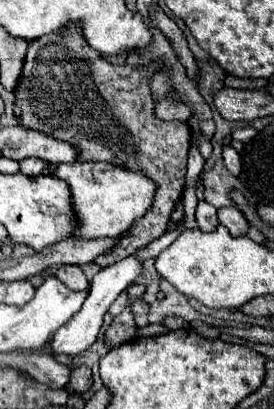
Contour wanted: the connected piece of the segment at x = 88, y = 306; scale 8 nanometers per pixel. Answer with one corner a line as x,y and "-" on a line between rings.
129,256
129,258
123,258
121,262
115,262
107,268
103,268
101,272
95,274
95,278
91,280
91,292
87,296
87,300
83,302
83,308
65,324
61,326
55,334
53,334
53,340
51,340
51,348
55,354
67,354
67,356
75,356
75,354
81,354
83,350
87,350
97,334
99,334
99,328
103,324
103,316
107,312
107,308
111,306
111,302
125,290
133,284
133,280
141,274
141,268
143,264
135,258
135,256

